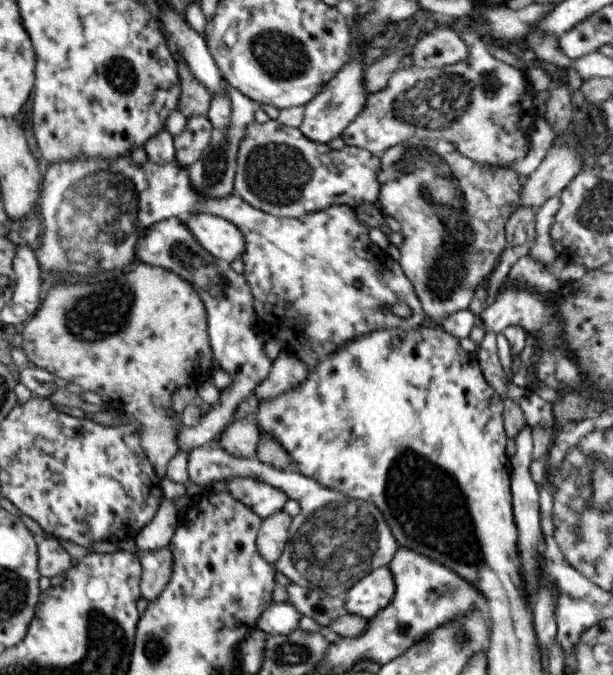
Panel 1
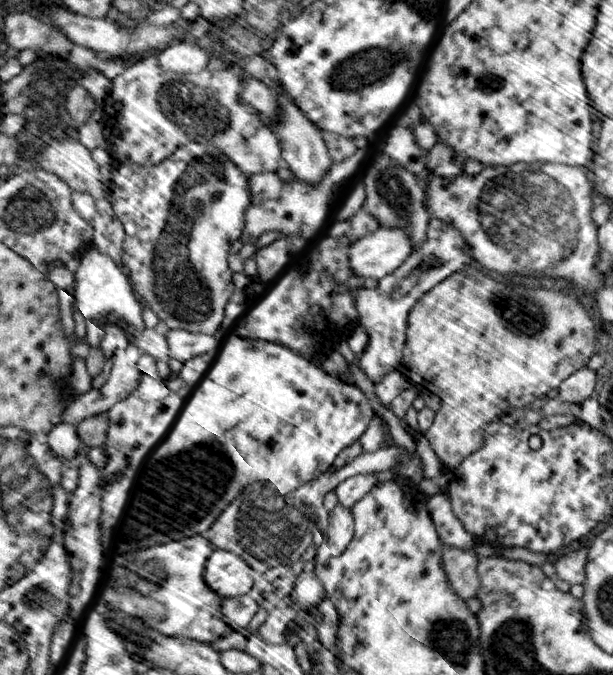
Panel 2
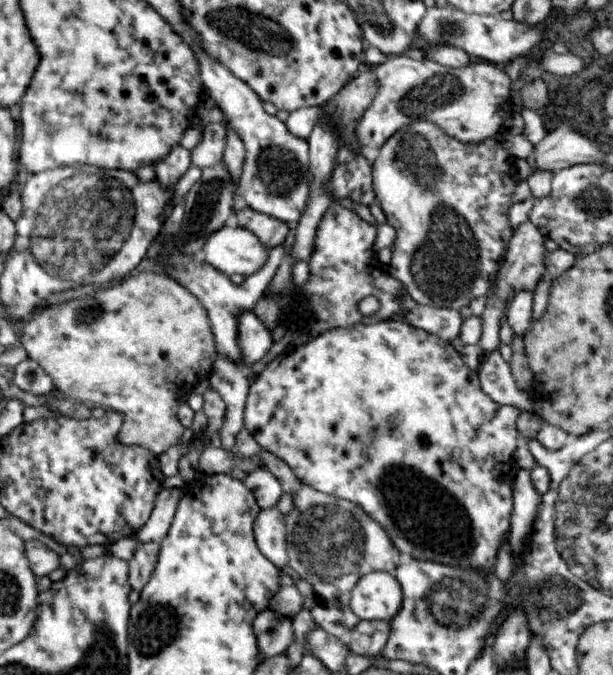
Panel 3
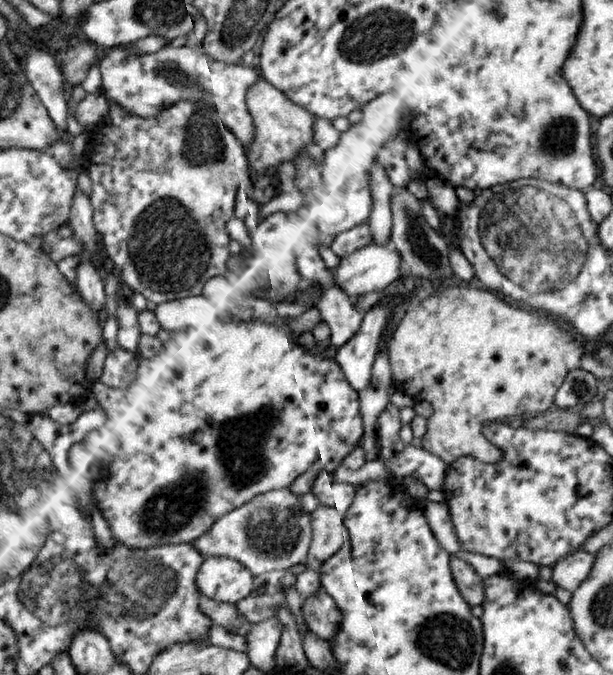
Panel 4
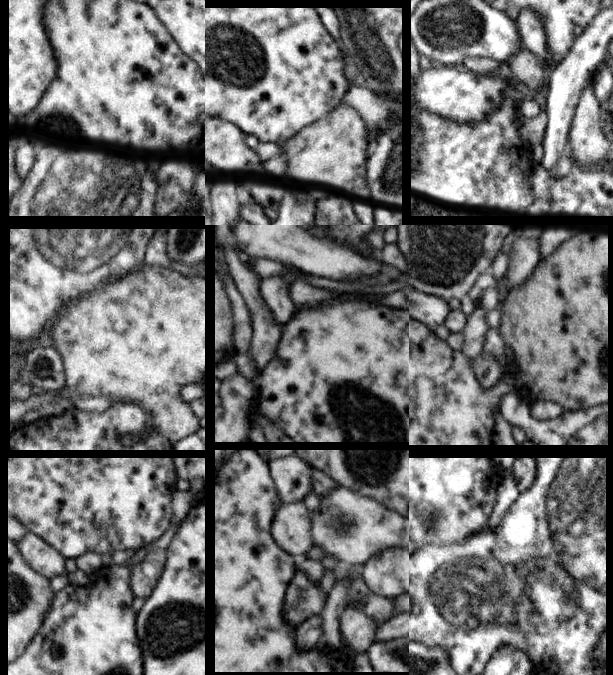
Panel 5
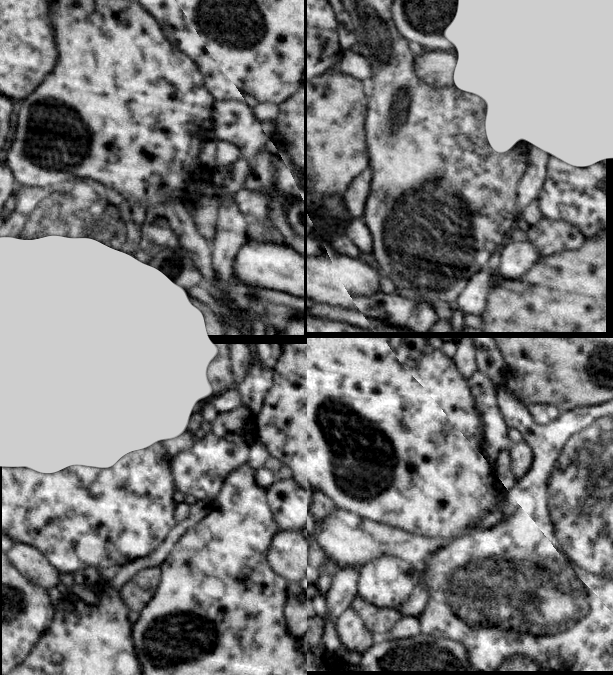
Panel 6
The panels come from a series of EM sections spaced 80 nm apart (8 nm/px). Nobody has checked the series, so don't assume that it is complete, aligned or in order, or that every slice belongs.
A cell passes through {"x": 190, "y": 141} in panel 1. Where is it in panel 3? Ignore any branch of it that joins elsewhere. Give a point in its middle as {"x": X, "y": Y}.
{"x": 210, "y": 152}

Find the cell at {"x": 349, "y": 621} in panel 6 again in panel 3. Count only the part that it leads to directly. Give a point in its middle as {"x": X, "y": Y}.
{"x": 332, "y": 651}

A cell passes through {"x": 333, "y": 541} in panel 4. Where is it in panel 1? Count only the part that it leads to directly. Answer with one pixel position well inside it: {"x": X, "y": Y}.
{"x": 272, "y": 539}

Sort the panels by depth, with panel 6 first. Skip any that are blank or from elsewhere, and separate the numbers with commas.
6, 5, 4, 3, 2, 1

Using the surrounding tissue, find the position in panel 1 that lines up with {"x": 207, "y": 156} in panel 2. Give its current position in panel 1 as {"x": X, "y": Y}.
{"x": 415, "y": 141}

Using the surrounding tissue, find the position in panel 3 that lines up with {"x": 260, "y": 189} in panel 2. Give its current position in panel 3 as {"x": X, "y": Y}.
{"x": 368, "y": 165}

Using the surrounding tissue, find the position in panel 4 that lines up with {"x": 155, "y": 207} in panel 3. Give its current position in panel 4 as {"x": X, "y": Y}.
{"x": 457, "y": 219}

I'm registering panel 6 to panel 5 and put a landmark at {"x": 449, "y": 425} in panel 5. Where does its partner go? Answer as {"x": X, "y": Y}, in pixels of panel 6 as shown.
{"x": 457, "y": 444}

